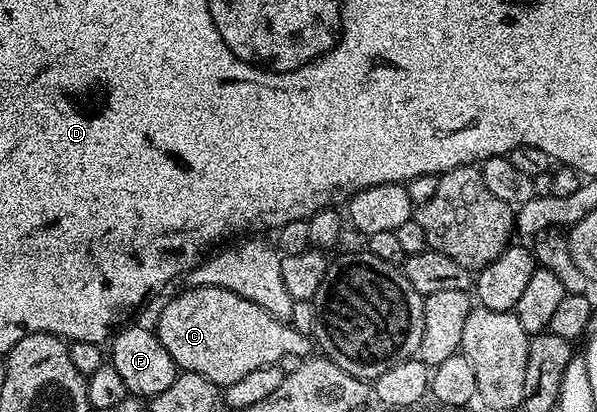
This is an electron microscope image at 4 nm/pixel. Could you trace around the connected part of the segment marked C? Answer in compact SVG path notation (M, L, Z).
M221 287L184 289L161 309L154 330L180 371L202 373L221 389L246 377L246 373L254 373L254 369L279 364L286 353L309 354L309 336L295 331L291 322L275 319L254 301Z

